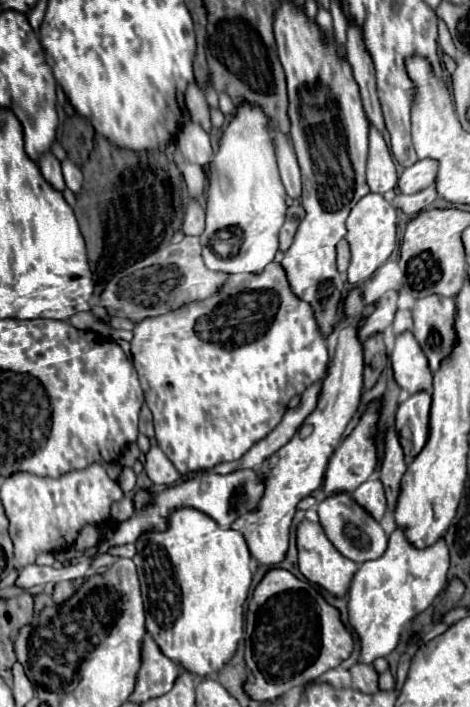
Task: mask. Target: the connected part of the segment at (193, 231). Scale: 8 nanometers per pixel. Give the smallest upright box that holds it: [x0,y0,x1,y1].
[183,200,205,236]

